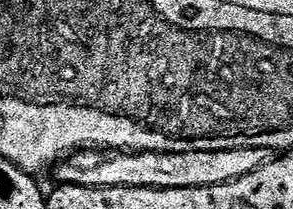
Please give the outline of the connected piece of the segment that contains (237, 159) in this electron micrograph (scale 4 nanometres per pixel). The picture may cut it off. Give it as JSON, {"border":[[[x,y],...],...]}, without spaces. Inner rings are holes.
{"border":[[[88,147],[71,154],[63,163],[57,164],[57,182],[66,185],[85,185],[86,187],[150,187],[151,189],[181,189],[182,187],[214,187],[218,183],[228,183],[252,170],[265,165],[270,160],[267,149],[234,147],[234,151],[178,151],[177,153],[134,153]]]}

